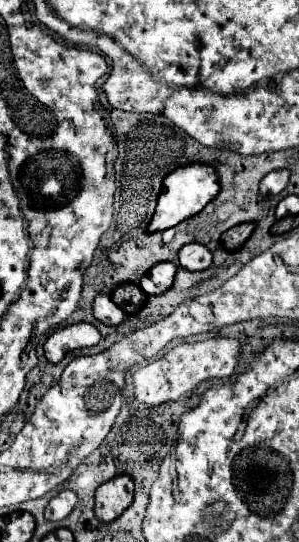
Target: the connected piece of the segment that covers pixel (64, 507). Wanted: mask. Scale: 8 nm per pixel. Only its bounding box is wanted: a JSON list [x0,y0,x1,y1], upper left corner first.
[45,489,77,521]

